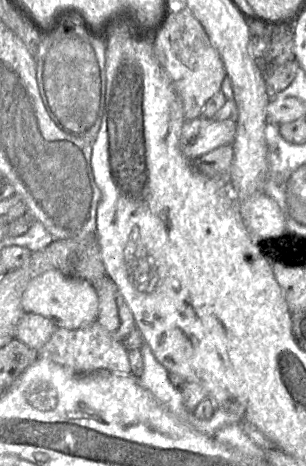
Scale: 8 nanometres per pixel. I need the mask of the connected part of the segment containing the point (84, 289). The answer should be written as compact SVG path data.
M49 270L33 278L27 285L21 299L24 312L42 315L51 320L57 328L78 329L98 319L99 297L86 280L67 277L58 270Z

